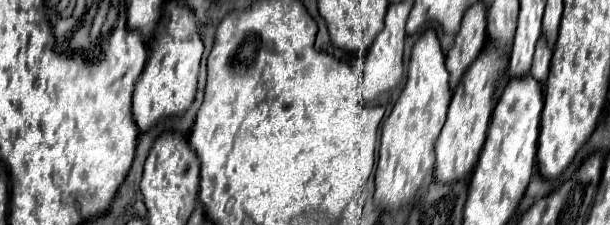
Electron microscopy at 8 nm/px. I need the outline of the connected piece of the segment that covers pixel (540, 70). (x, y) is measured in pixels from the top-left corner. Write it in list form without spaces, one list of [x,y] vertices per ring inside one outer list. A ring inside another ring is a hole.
[[[540,38],[540,40],[538,40],[538,46],[536,46],[536,52],[534,52],[532,70],[530,70],[530,76],[532,76],[532,78],[536,78],[540,84],[544,84],[544,82],[546,82],[546,78],[548,78],[550,58],[552,58],[552,50],[548,48],[546,40],[544,40],[544,38]]]

